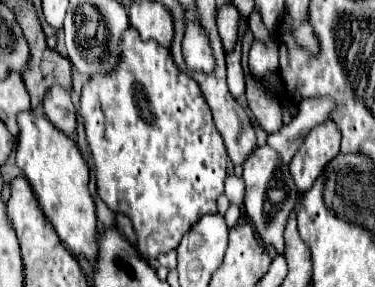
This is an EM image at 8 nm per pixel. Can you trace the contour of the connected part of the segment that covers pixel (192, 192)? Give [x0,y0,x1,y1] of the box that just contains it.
[81,28,227,258]

